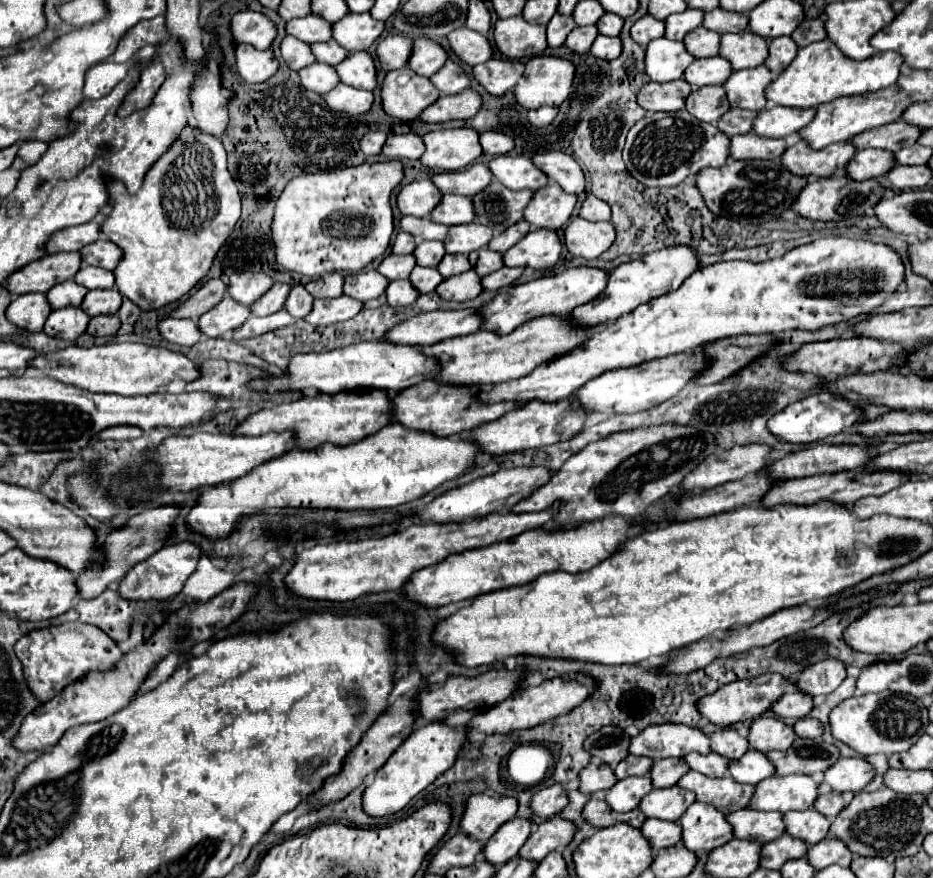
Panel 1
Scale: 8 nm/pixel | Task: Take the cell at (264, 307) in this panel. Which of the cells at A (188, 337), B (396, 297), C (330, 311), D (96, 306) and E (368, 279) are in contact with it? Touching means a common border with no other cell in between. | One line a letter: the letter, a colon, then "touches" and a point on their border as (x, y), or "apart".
A: apart
B: apart
C: apart
D: apart
E: apart

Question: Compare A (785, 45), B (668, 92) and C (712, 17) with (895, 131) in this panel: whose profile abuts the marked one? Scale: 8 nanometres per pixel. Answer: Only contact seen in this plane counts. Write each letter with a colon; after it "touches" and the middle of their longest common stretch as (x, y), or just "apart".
A: apart
B: apart
C: apart

